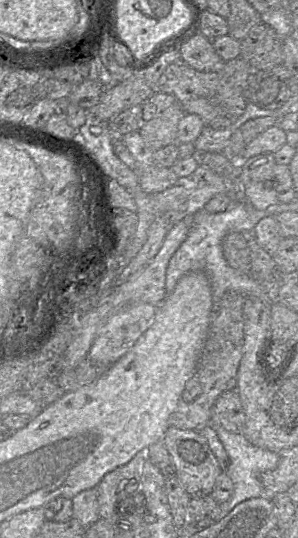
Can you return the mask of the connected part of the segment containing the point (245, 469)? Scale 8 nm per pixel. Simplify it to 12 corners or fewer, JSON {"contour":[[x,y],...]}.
{"contour":[[211,425],[230,460],[232,497],[237,504],[265,496],[260,474],[273,471],[279,454],[252,445],[242,433]]}

